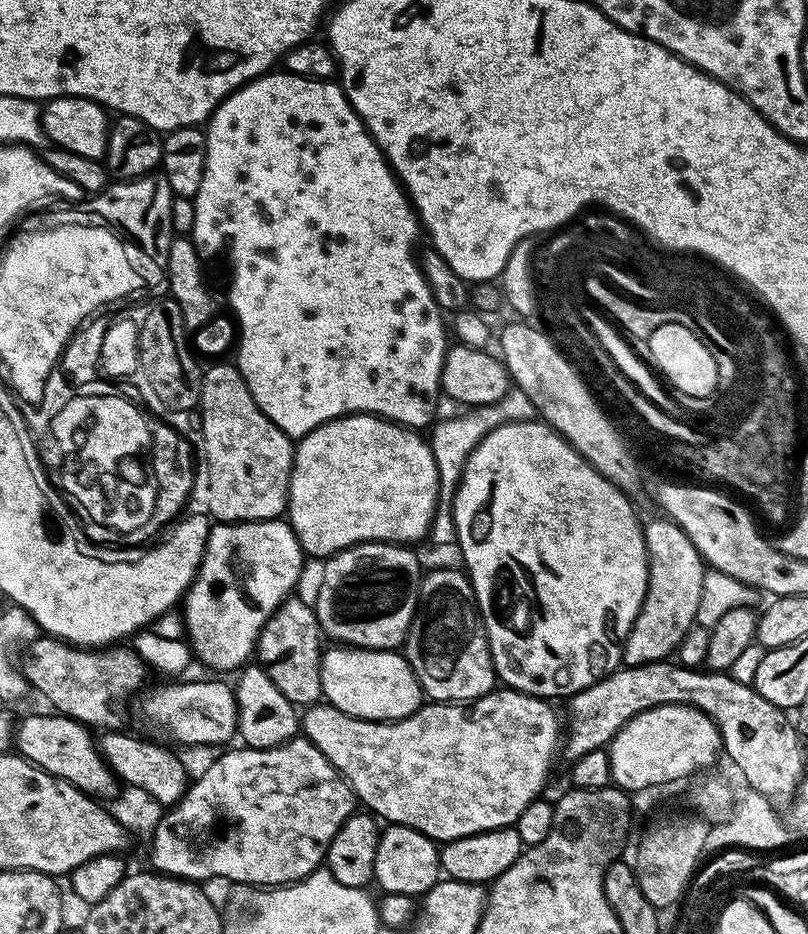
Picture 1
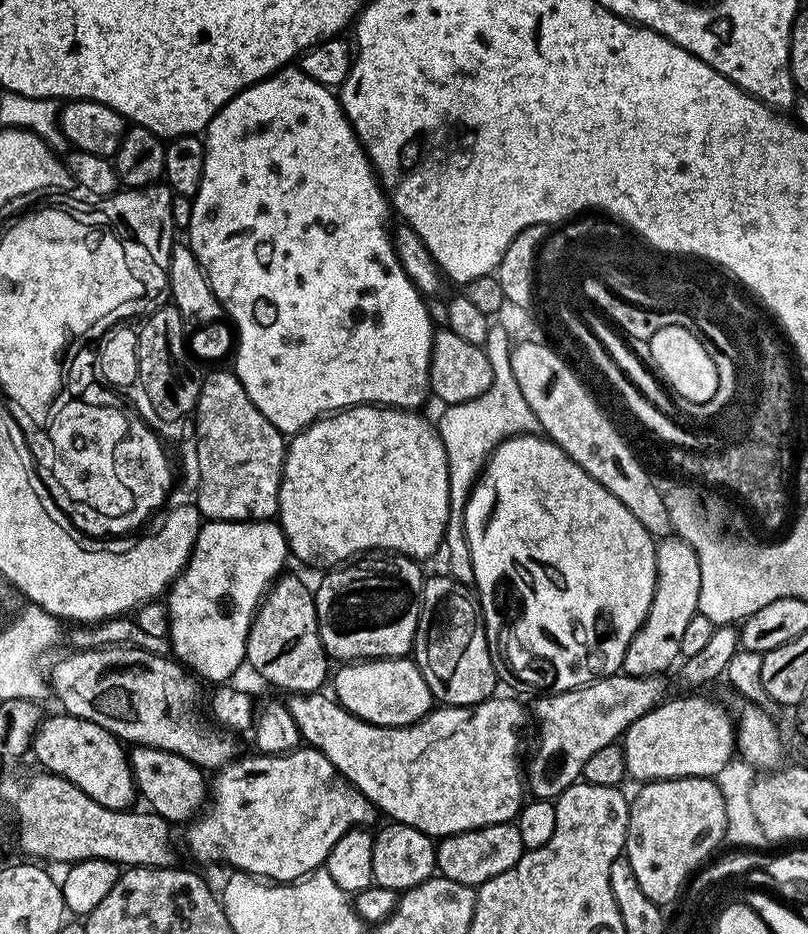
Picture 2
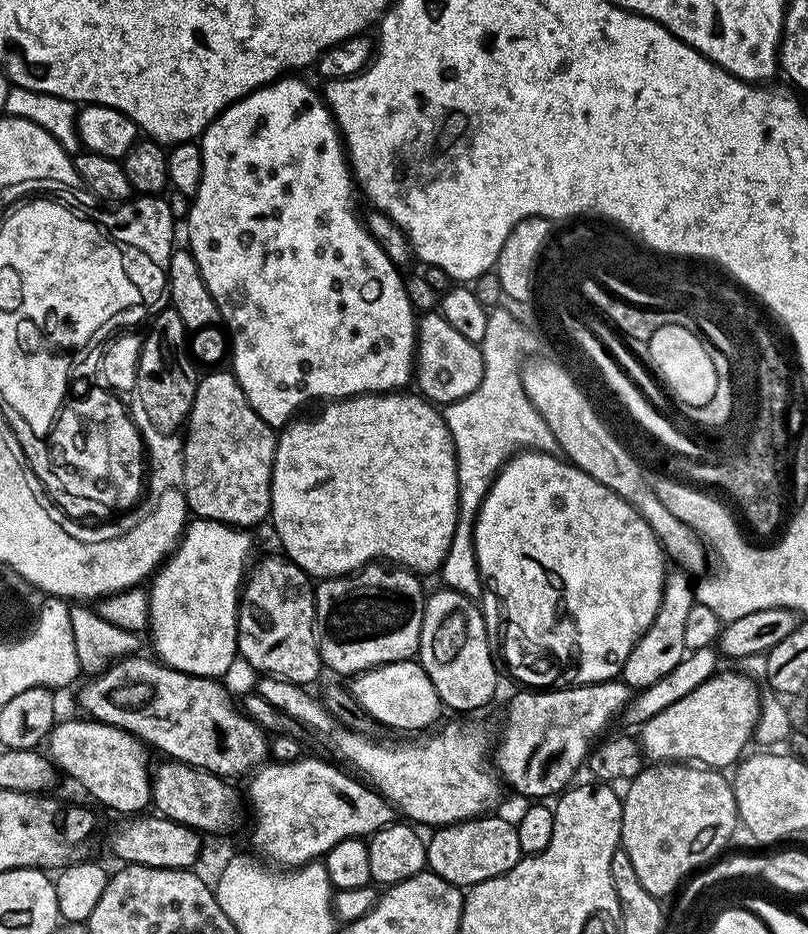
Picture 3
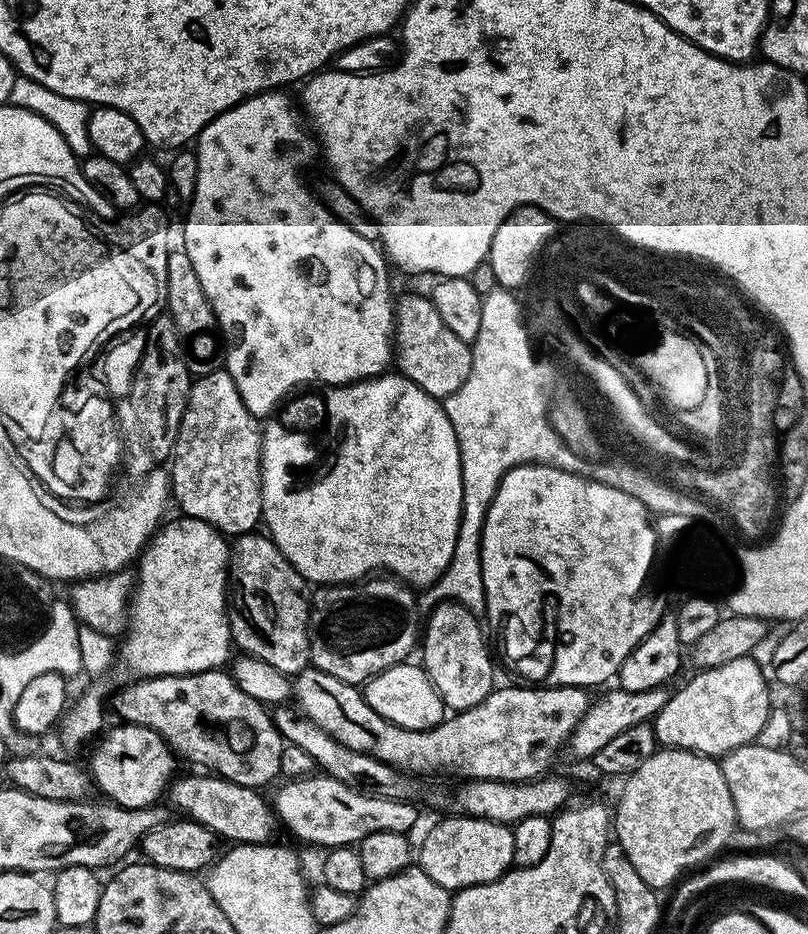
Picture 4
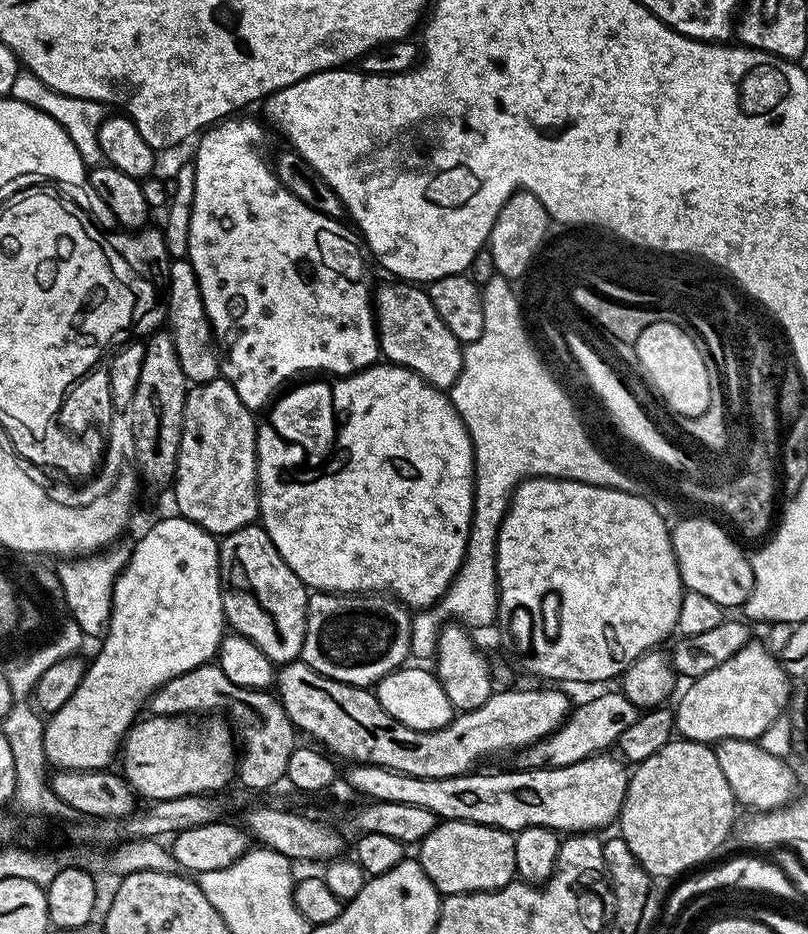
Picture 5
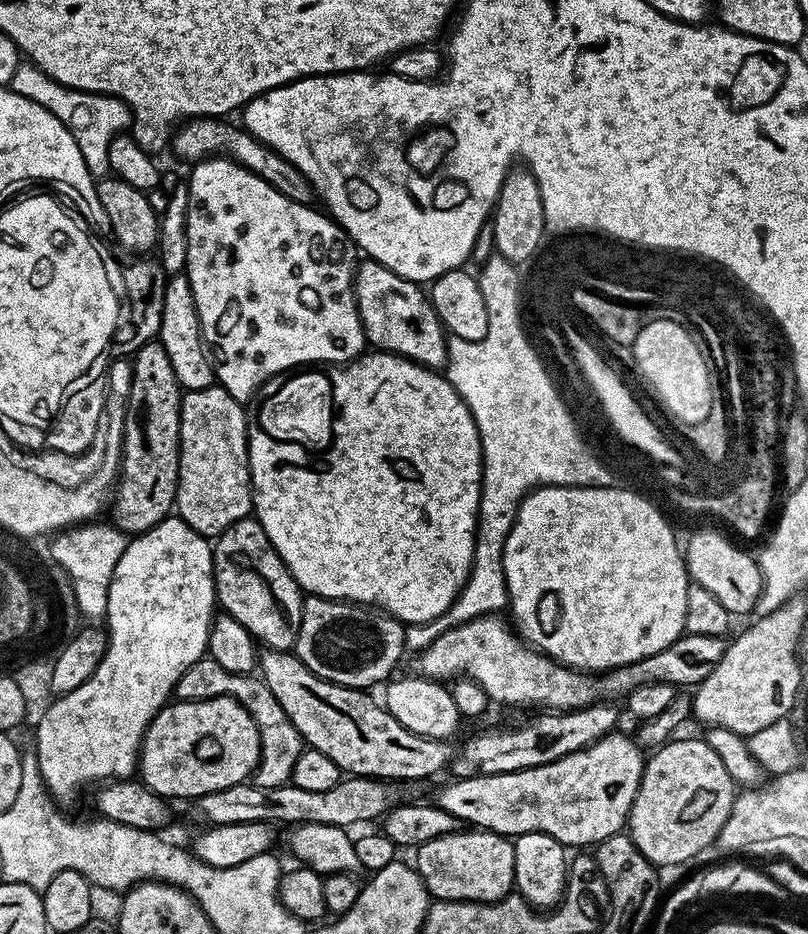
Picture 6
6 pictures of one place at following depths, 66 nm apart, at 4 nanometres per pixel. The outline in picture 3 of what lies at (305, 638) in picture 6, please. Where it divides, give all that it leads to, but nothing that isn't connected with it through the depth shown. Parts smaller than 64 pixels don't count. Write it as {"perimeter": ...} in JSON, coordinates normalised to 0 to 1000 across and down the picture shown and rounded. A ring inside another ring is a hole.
{"perimeter":[[[462,602],[444,608],[441,612],[433,612],[428,617],[408,617],[397,620],[390,626],[391,632],[391,691],[396,697],[396,709],[402,716],[406,715],[411,719],[417,719],[421,724],[434,726],[447,719],[467,715],[474,711],[486,711],[494,707],[509,707],[520,697],[520,680],[522,679],[522,662],[525,661],[525,645],[527,641],[527,633],[520,626],[521,618],[516,613],[510,612],[506,608],[500,608],[496,604],[486,604],[484,602]]]}

